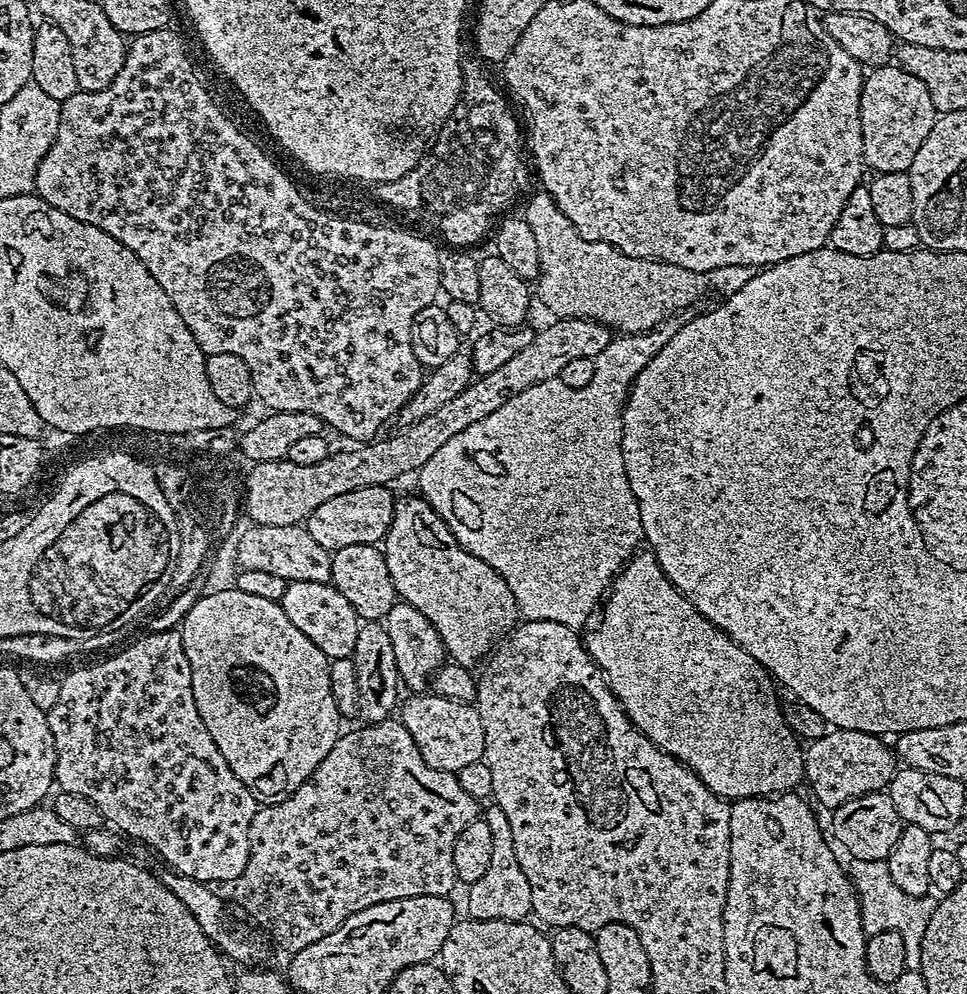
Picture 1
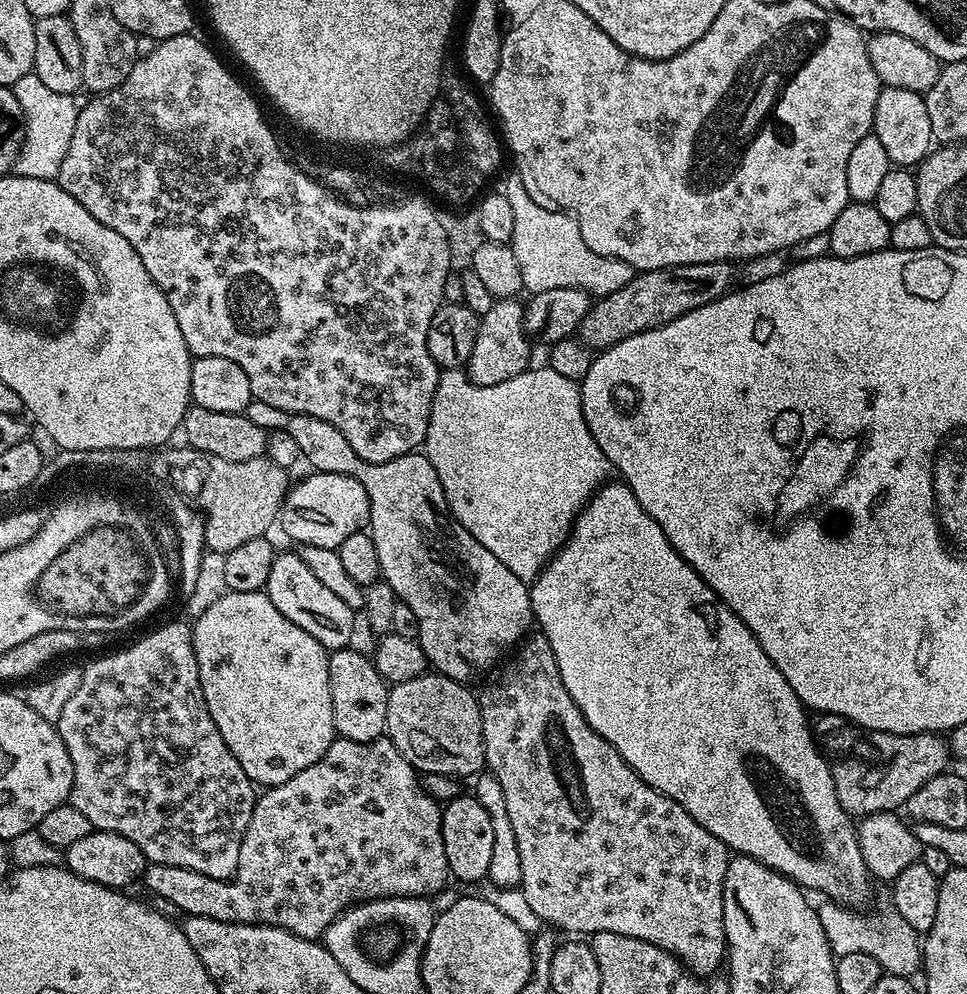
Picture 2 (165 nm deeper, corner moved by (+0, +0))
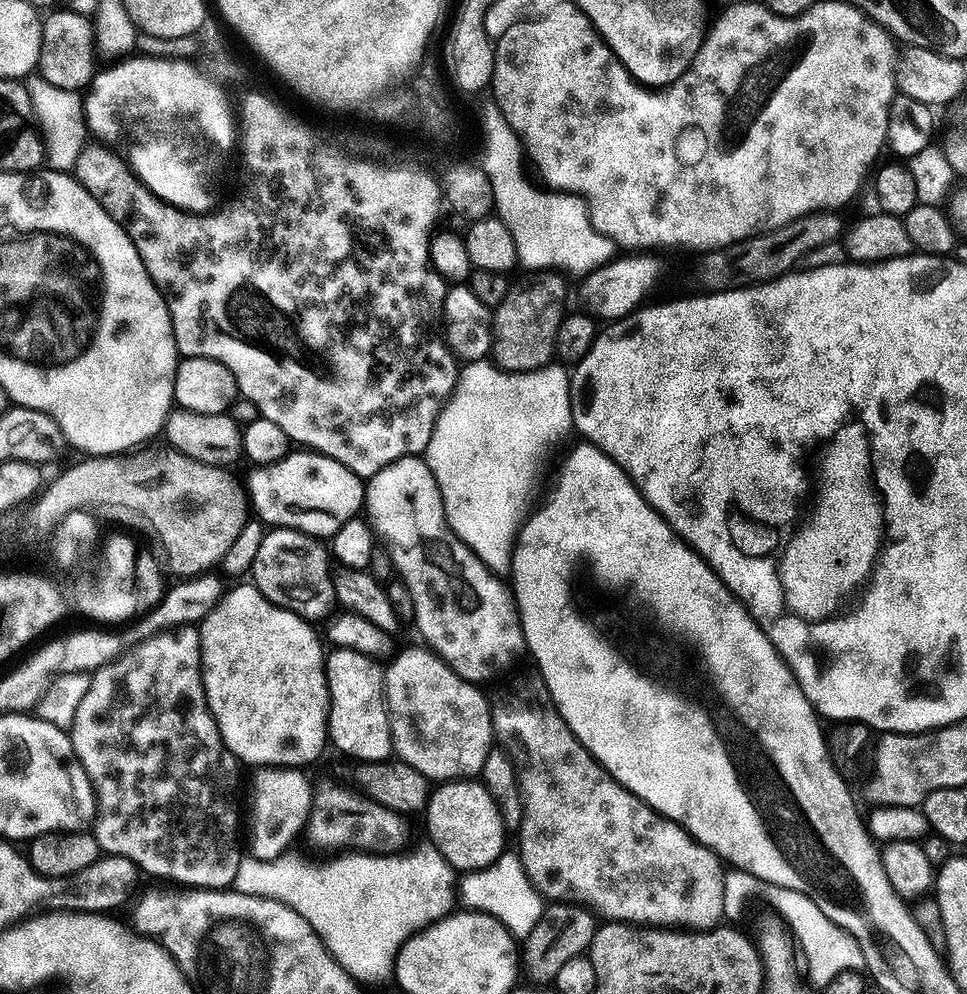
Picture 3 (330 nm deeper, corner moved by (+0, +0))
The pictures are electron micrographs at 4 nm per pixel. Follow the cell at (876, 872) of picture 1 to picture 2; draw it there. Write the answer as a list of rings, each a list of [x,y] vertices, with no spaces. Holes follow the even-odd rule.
[[[824,902],[824,905],[819,905],[818,911],[820,913],[820,921],[822,922],[822,930],[826,934],[826,938],[828,939],[828,945],[831,946],[833,953],[836,956],[845,956],[846,954],[870,954],[874,958],[878,958],[878,962],[880,963],[881,969],[889,976],[906,976],[909,978],[915,977],[921,971],[922,968],[922,940],[921,937],[915,932],[915,930],[910,926],[910,922],[906,922],[906,918],[902,918],[902,914],[898,914],[894,910],[887,910],[888,912],[880,912],[877,916],[860,916],[859,911],[846,908],[843,906],[837,906],[831,902]]]

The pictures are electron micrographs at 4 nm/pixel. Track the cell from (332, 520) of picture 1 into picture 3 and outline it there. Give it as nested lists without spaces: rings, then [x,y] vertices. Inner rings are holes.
[[[292,450],[278,462],[249,469],[246,495],[251,511],[265,525],[296,528],[308,536],[330,538],[343,524],[357,519],[364,508],[365,481],[342,462],[321,452]]]

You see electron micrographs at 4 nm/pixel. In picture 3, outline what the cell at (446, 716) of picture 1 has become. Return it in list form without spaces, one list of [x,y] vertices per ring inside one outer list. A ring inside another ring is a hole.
[[[404,648],[384,668],[384,702],[388,705],[388,721],[392,731],[395,755],[414,766],[432,782],[476,778],[483,773],[486,754],[494,746],[492,705],[484,697],[483,687],[463,680],[442,657],[431,648]]]

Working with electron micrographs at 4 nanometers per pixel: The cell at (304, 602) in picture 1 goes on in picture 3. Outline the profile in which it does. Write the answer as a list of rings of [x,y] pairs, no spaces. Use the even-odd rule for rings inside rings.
[[[276,526],[271,530],[265,531],[262,538],[262,546],[259,548],[258,555],[256,555],[252,563],[250,580],[271,604],[276,604],[280,608],[290,610],[306,621],[317,622],[316,620],[320,619],[323,621],[333,611],[336,599],[336,591],[334,590],[334,582],[332,581],[333,575],[334,564],[330,559],[329,549],[326,547],[323,539],[308,536],[296,528]]]

